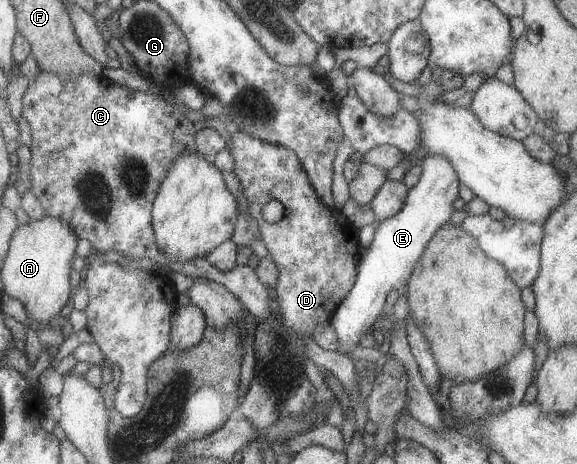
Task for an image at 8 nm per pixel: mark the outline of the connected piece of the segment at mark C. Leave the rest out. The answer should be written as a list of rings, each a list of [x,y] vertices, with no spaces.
[[[41,71],[34,82],[30,82],[22,96],[22,115],[32,129],[32,158],[30,158],[31,191],[46,211],[46,215],[70,222],[78,238],[89,240],[94,253],[105,254],[116,250],[129,260],[153,260],[172,271],[193,278],[204,278],[222,284],[256,318],[266,320],[275,316],[270,308],[268,288],[260,282],[254,267],[237,266],[232,271],[220,272],[205,257],[192,258],[185,262],[170,260],[158,248],[152,227],[153,203],[160,190],[162,180],[172,168],[174,158],[197,152],[193,122],[186,111],[179,109],[167,92],[155,95],[129,90],[107,77],[82,74],[72,80],[64,80],[52,72]]]

